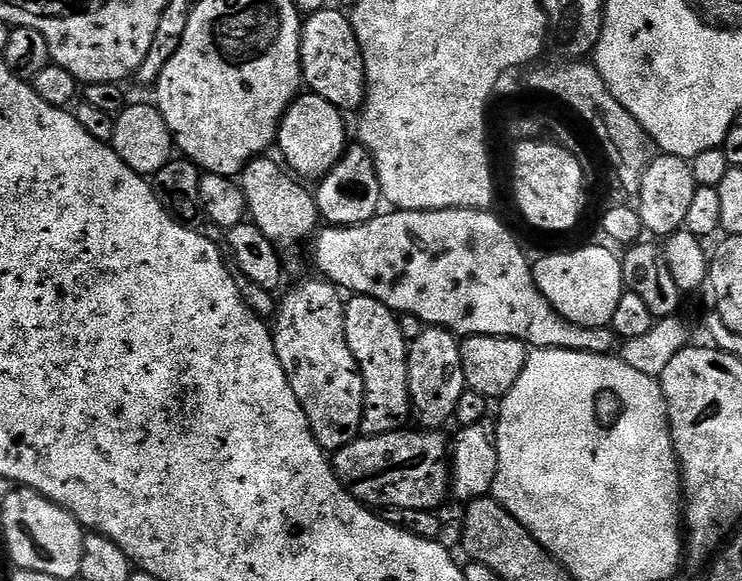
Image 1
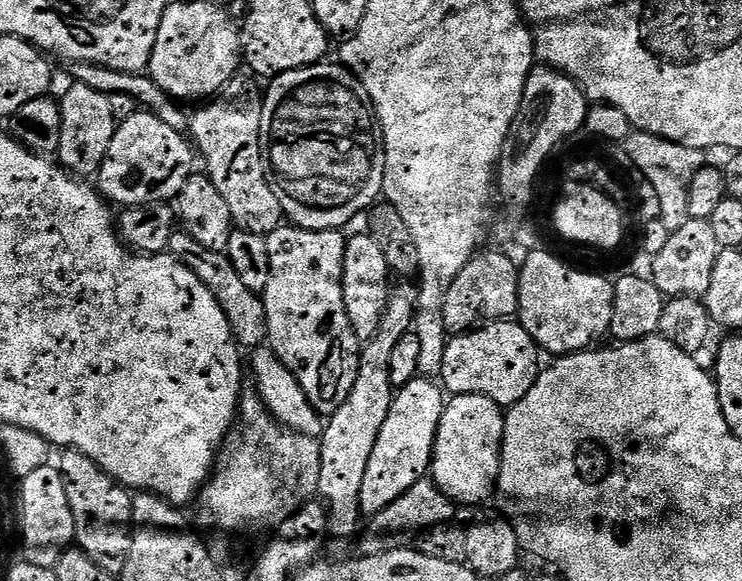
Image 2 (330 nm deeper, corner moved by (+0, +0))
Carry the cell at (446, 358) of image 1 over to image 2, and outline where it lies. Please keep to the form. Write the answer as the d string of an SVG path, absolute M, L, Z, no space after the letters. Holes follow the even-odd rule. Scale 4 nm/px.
M415 378L395 393L386 423L382 425L363 475L360 511L365 517L371 518L386 510L386 506L402 498L414 482L429 475L438 422L442 422L445 403L445 389L432 378Z

